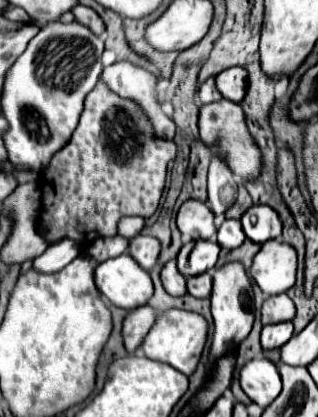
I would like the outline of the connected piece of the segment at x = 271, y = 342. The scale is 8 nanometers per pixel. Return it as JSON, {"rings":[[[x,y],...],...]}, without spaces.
{"rings":[[[291,322],[269,324],[269,326],[263,326],[261,346],[263,346],[263,350],[281,348],[285,342],[289,342],[291,336],[293,336],[293,324],[291,324]]]}

